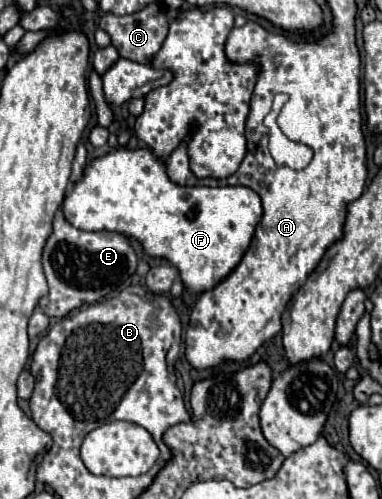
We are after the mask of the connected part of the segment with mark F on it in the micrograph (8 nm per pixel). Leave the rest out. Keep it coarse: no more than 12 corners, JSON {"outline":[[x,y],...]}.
{"outline":[[115,149],[63,203],[133,237],[189,293],[223,281],[263,209],[249,187],[181,187]]}

